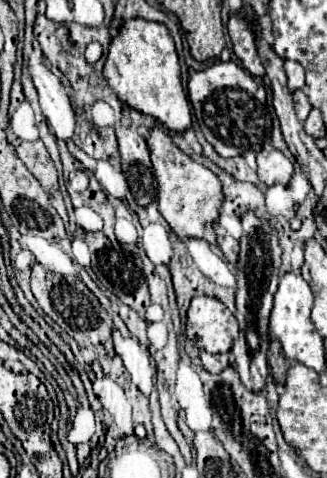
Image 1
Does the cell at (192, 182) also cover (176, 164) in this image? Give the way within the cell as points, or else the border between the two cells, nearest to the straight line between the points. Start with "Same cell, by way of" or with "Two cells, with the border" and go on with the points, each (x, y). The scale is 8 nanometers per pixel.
Same cell, by way of (178, 178)

